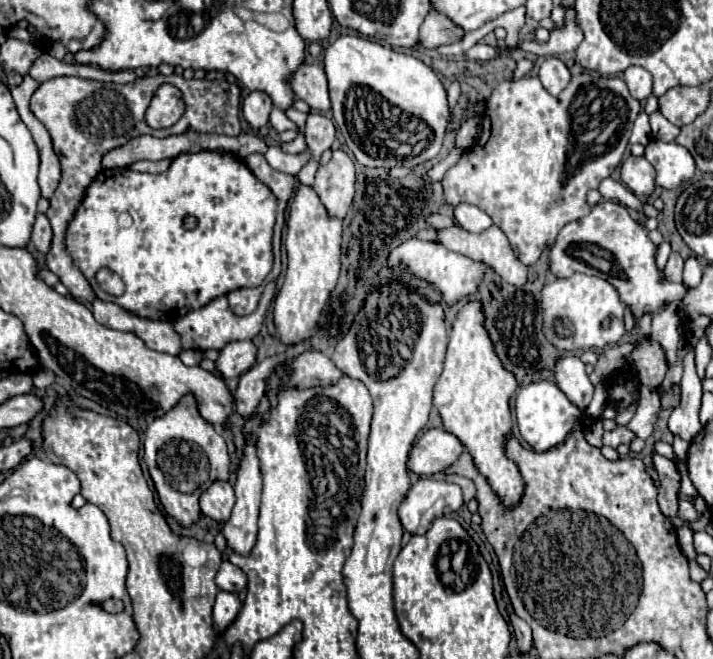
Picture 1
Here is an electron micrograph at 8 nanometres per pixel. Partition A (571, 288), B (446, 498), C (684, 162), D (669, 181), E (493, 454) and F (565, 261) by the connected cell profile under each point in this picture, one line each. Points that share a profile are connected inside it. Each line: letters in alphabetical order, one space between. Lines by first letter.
A
B
C D
E
F

